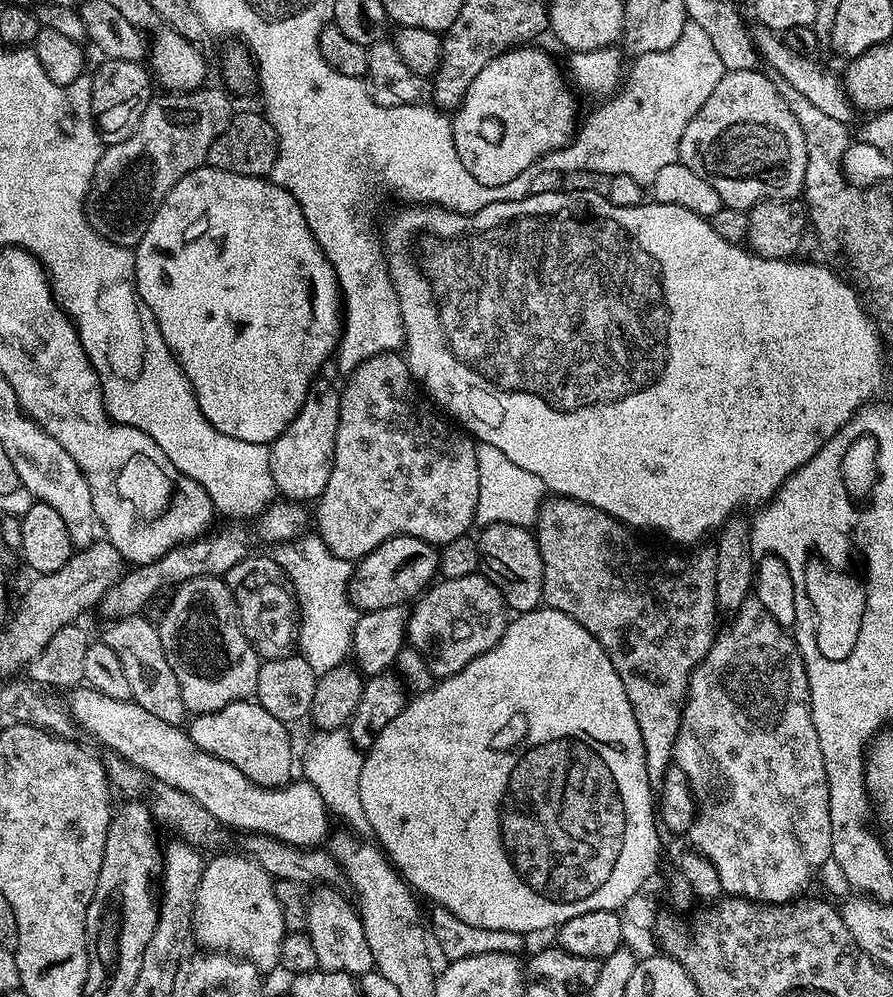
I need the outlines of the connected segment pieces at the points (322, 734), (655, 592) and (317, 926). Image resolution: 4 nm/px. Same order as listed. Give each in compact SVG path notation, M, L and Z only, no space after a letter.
M347 727L332 730L316 730L304 748L303 779L308 780L318 790L324 805L332 813L345 820L353 833L369 831L366 810L362 810L362 794L358 794L358 778L362 778L362 762L365 753L354 746Z
M555 494L549 495L545 499L540 513L537 514L534 535L536 537L536 545L540 551L540 557L542 558L543 603L554 610L562 610L562 614L570 614L570 618L574 618L574 622L578 622L578 626L586 626L586 630L590 630L590 634L594 634L594 638L598 638L598 642L602 646L602 650L606 650L610 662L614 662L614 670L618 670L618 678L622 678L622 686L626 686L626 698L630 698L630 706L634 710L634 718L638 718L638 730L642 734L642 746L646 754L648 781L654 786L658 786L662 782L668 767L674 763L672 751L674 750L676 735L678 734L684 697L688 695L688 679L698 666L698 662L710 650L710 646L715 640L718 631L718 625L716 625L718 607L715 598L716 553L711 547L704 548L705 546L700 546L695 550L689 551L692 552L689 556L659 556L658 553L651 552L648 548L643 548L636 541L637 533L622 521L615 520L609 512L603 512L586 502L578 502L569 496L558 496Z
M320 886L307 897L308 915L306 931L314 946L316 966L321 972L351 972L359 978L366 972L373 971L370 946L366 942L364 927L359 911L353 903L344 898L340 890L332 886Z

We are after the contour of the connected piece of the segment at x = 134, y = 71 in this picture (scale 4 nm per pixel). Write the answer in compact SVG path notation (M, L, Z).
M134 60L99 61L96 73L90 76L92 82L92 119L96 122L96 131L105 145L117 144L126 138L138 126L146 106L154 99L154 80L149 69L143 63Z

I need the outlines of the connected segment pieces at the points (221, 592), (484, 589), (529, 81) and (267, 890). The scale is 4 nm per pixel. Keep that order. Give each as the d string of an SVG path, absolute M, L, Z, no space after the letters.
M219 575L192 577L173 592L176 593L173 594L164 617L158 620L158 627L162 650L166 654L166 662L170 662L170 670L174 670L174 678L178 678L185 709L192 714L213 712L222 706L233 704L236 700L255 697L262 660L234 619L232 595L223 579Z
M487 575L440 578L411 605L406 636L430 666L433 677L443 678L458 674L474 658L486 654L502 638L509 623L510 609Z
M517 46L486 62L478 78L470 82L466 98L451 117L454 146L462 166L466 166L468 173L486 186L508 184L510 178L518 178L518 174L539 165L540 157L547 152L566 146L578 131L576 100L561 65L559 68L542 49L532 47L536 46Z
M247 854L216 856L204 866L192 911L192 936L204 950L223 950L244 958L273 955L278 936L272 931L286 920L271 876Z

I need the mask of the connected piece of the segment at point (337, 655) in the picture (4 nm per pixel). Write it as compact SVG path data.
M288 546L279 553L280 566L296 598L298 609L298 652L317 677L334 670L349 659L352 631L356 625L357 609L348 598L348 582L352 579L353 561L307 560L296 546Z

